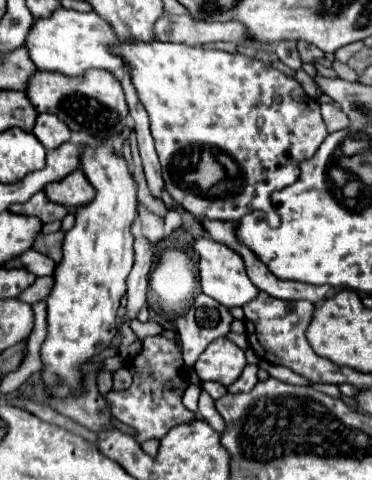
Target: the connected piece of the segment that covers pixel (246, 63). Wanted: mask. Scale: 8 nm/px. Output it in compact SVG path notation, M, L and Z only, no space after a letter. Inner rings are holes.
M160 40L150 44L122 42L114 52L132 66L132 82L150 116L150 130L160 156L166 190L196 218L238 222L252 210L272 210L270 194L296 182L300 162L312 158L328 136L320 116L320 104L312 100L294 78L260 60Z

